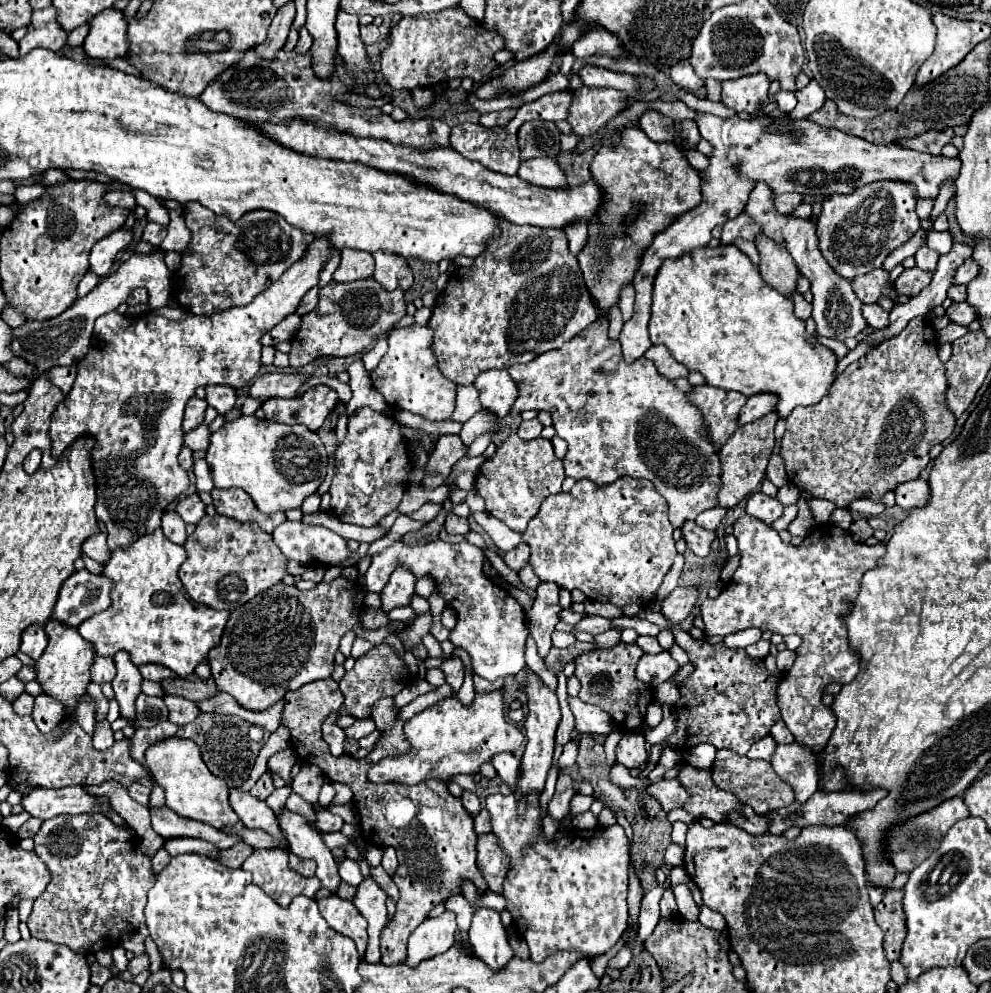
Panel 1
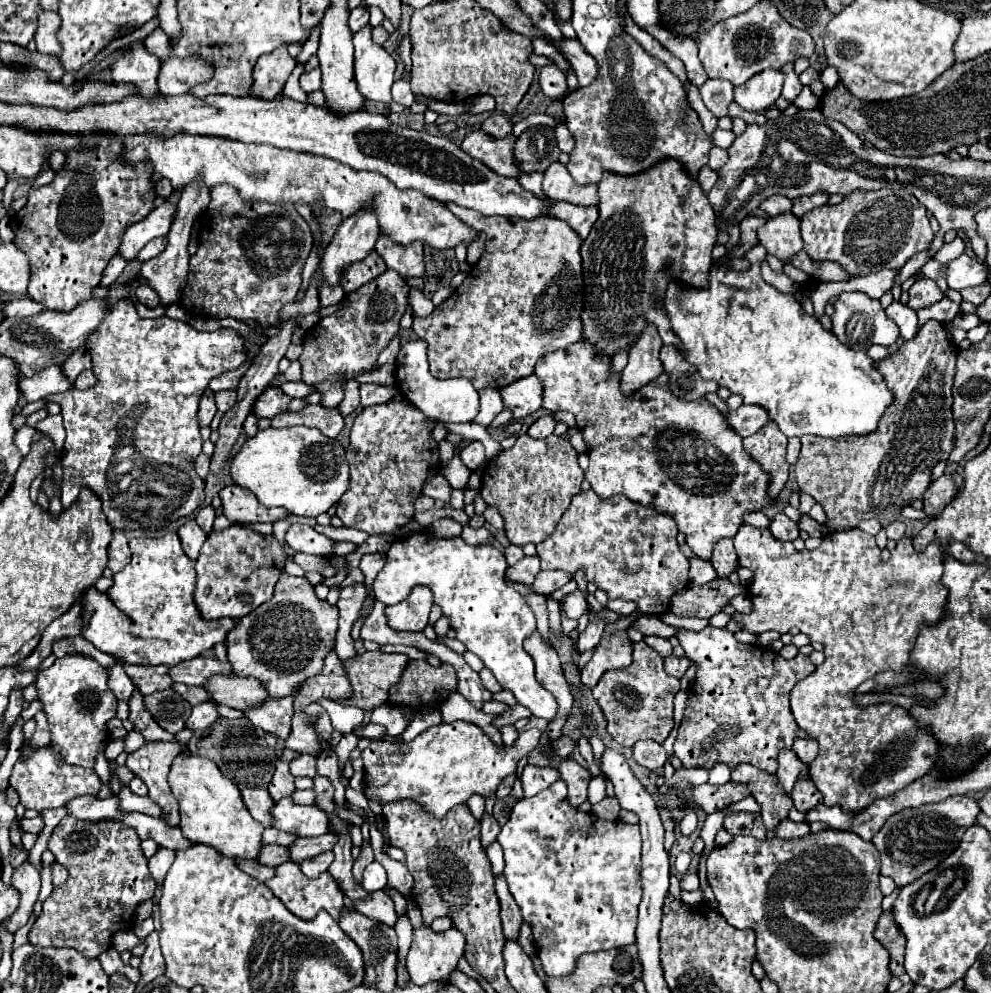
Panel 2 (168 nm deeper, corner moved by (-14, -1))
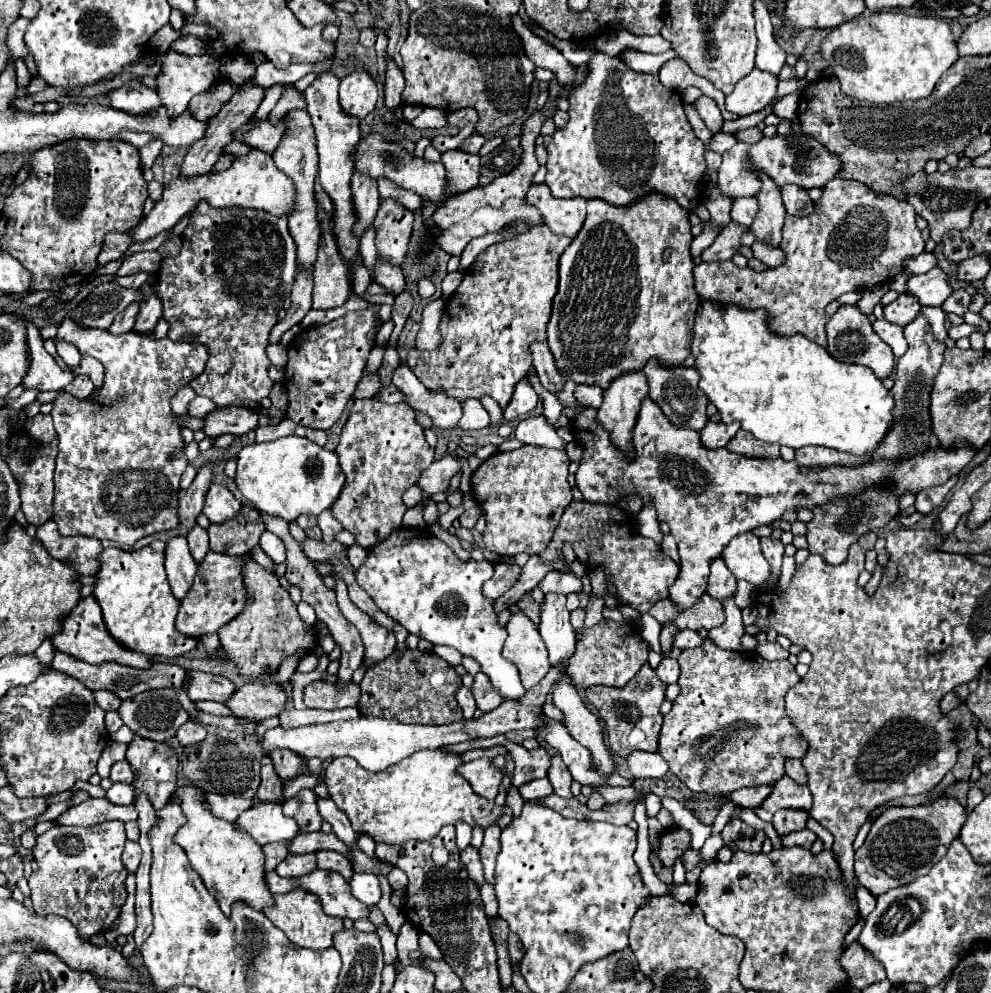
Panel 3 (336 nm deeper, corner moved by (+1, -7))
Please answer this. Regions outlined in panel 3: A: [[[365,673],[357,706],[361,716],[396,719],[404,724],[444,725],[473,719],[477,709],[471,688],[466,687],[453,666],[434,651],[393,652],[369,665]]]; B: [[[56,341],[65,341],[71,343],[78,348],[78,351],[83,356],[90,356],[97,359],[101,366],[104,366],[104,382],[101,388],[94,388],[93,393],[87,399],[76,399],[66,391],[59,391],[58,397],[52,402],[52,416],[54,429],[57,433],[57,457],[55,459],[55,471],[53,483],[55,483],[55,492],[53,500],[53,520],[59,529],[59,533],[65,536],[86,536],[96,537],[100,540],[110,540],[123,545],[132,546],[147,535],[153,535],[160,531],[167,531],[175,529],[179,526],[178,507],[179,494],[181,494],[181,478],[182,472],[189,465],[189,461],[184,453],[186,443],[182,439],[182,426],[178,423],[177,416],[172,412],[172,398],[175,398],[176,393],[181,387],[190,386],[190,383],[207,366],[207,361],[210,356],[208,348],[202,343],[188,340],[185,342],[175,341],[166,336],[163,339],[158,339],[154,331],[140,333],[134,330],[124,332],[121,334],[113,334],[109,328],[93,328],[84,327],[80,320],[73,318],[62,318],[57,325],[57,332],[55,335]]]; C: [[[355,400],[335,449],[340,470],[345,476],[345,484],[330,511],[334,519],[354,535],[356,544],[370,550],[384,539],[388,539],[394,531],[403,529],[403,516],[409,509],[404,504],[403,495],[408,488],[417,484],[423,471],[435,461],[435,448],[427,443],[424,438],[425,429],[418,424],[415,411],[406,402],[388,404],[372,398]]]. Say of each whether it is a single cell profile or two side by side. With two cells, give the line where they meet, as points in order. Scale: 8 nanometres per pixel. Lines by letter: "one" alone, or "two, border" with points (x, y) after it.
A: two, border (462, 684), (454, 691), (454, 698), (460, 707), (463, 718)
B: one
C: one

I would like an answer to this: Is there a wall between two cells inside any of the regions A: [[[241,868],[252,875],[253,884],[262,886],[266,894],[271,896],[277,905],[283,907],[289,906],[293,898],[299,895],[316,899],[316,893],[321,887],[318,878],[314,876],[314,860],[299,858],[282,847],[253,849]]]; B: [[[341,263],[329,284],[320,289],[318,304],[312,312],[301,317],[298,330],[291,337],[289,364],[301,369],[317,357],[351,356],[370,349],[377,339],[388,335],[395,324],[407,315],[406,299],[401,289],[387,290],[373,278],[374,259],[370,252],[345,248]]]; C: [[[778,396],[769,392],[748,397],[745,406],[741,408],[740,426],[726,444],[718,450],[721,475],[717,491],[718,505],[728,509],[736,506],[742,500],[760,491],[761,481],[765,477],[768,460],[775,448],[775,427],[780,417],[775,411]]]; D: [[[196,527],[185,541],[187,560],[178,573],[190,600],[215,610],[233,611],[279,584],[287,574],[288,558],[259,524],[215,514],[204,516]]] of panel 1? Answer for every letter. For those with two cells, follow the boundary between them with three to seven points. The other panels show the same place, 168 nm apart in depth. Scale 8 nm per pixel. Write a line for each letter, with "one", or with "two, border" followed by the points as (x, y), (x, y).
A: two, border (289, 852), (287, 854), (287, 865), (291, 869), (305, 877), (313, 875)
B: two, border (372, 277), (346, 282), (331, 279)
C: two, border (774, 411), (757, 419), (740, 425)
D: one

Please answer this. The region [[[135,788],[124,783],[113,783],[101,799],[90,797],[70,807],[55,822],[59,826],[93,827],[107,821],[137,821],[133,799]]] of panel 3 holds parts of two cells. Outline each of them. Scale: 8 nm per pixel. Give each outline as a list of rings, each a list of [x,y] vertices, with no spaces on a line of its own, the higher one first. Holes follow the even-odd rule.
[[[113,783],[106,791],[106,798],[116,805],[130,805],[133,804],[135,792],[133,786],[124,783]]]
[[[90,797],[86,801],[70,807],[68,811],[61,814],[55,822],[59,826],[93,827],[107,821],[137,821],[133,804],[116,805],[106,797],[101,799]]]

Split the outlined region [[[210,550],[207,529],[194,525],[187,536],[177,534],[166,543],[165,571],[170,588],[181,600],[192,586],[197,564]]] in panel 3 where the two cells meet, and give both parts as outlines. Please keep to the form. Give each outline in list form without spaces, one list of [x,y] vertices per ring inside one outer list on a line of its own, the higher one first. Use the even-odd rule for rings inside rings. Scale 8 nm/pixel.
[[[194,525],[186,538],[192,557],[196,562],[202,562],[206,553],[210,550],[207,529],[203,529],[200,525]]]
[[[180,534],[166,543],[165,571],[170,588],[177,599],[181,600],[192,586],[197,564],[189,549],[187,538]]]

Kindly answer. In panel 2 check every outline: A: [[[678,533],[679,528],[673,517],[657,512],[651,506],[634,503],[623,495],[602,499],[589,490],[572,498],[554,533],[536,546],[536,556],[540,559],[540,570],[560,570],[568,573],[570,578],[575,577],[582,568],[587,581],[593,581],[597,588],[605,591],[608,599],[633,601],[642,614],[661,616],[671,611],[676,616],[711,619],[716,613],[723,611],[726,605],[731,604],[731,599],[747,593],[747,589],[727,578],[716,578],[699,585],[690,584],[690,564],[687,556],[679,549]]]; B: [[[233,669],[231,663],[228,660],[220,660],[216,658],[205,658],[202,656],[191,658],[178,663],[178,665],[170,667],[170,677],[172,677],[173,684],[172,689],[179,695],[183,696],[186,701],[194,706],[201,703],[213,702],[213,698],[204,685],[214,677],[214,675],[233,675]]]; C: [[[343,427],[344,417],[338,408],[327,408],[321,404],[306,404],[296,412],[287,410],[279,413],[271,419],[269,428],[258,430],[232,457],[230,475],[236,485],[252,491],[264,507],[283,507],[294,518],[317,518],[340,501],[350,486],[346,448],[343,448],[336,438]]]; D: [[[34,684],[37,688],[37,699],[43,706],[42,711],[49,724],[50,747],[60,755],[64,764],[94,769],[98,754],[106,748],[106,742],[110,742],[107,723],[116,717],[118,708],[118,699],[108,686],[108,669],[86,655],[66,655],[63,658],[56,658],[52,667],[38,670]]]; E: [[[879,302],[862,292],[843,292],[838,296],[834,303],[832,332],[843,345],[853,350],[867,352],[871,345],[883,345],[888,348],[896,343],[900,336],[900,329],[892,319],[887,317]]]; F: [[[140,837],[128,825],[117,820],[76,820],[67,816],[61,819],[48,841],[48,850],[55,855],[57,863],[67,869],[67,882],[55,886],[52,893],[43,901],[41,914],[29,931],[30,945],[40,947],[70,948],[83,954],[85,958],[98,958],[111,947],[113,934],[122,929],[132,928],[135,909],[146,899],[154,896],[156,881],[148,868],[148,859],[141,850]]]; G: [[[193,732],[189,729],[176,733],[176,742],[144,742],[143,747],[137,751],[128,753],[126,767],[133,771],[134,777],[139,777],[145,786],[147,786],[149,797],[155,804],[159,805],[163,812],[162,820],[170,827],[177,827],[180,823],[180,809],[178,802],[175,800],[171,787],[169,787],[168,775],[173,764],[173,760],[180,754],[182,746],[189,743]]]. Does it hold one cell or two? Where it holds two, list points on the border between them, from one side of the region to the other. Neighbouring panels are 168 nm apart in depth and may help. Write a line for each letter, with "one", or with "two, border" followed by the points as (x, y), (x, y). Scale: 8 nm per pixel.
A: two, border (690, 584), (680, 589), (670, 599), (669, 610)
B: two, border (175, 683), (177, 681), (184, 684), (203, 686)
C: two, border (270, 427), (310, 426), (318, 428), (331, 438), (335, 438)
D: one
E: one
F: one
G: one

